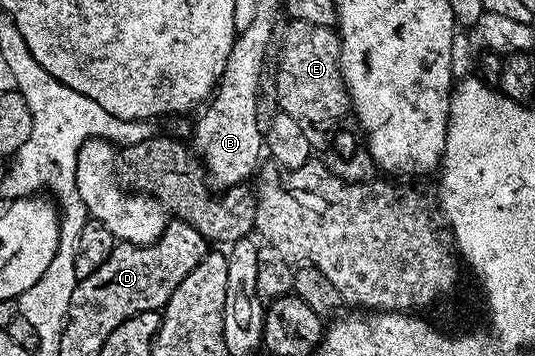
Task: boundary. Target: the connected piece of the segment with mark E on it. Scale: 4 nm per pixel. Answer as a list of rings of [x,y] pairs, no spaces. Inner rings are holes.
[[[291,20],[288,25],[283,49],[279,52],[279,69],[273,73],[279,111],[289,114],[289,118],[301,125],[312,149],[323,150],[332,143],[332,130],[340,127],[339,119],[346,112],[348,115],[351,108],[343,77],[343,41],[335,28],[313,26],[300,20]]]

